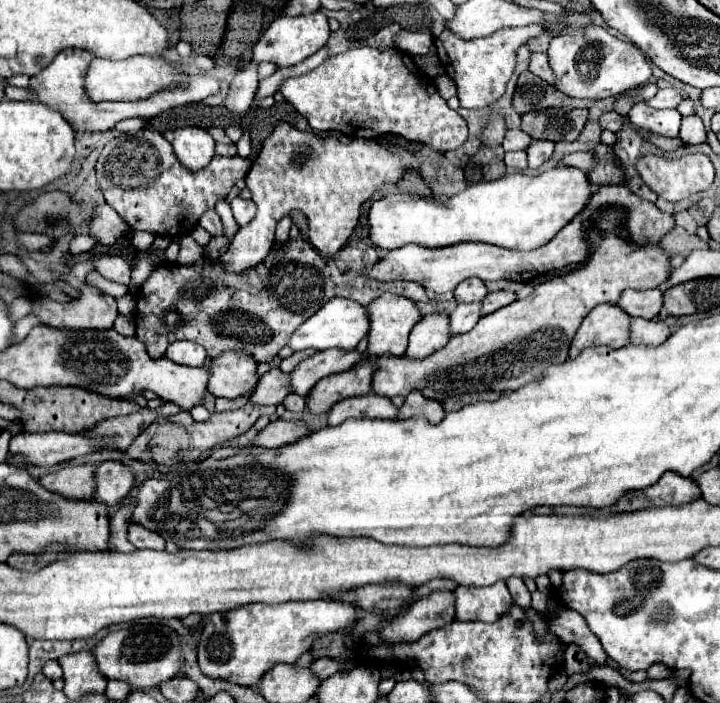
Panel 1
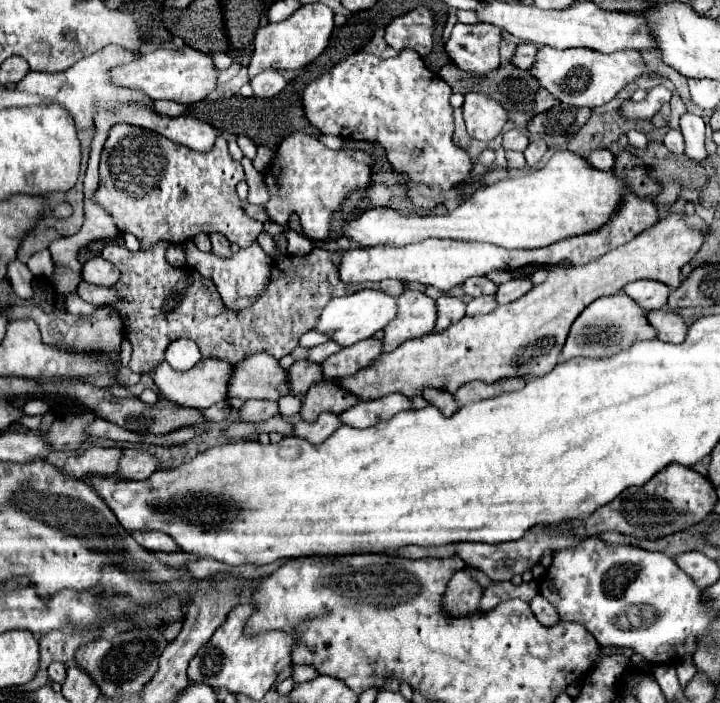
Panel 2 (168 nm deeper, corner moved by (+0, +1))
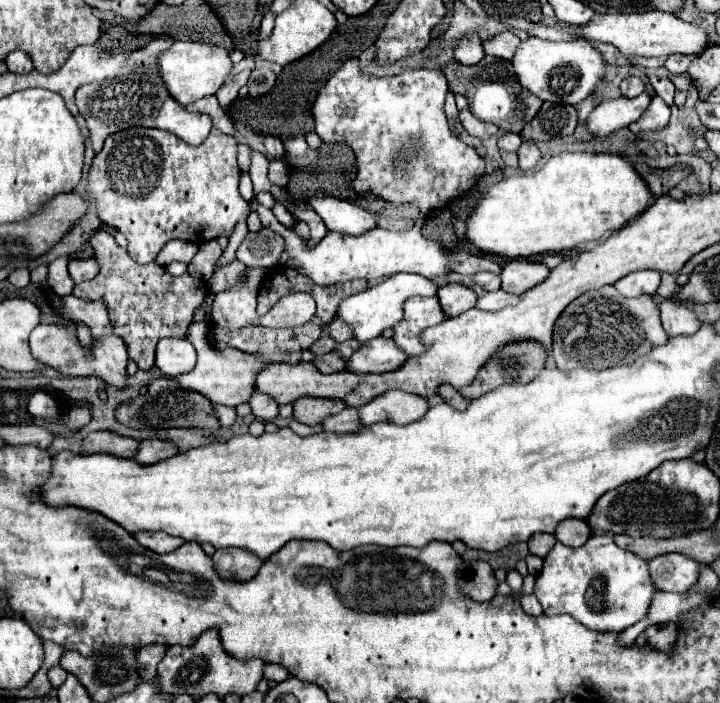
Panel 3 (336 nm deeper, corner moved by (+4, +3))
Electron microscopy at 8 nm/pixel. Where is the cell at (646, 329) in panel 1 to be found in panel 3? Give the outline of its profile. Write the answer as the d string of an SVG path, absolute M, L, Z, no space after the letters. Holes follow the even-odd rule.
M664 300L660 304L660 320L668 336L690 336L700 328L694 312L676 300Z

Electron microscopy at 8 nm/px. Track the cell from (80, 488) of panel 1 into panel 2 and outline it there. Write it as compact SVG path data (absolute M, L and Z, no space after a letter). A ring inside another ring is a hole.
M88 448L78 456L66 460L64 472L72 478L86 478L88 474L114 476L118 472L118 460L122 456L120 448Z

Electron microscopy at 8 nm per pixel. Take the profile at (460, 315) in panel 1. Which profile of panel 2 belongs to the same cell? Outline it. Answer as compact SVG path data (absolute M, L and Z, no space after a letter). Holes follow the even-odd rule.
M478 296L474 300L468 302L466 314L474 316L474 314L486 314L486 312L494 312L498 308L498 302L494 296Z

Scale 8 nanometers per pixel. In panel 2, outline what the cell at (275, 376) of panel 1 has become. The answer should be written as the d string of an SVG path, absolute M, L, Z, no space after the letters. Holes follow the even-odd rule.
M298 360L288 370L288 378L290 378L290 392L294 396L304 396L310 386L324 380L322 366L316 362L310 362L310 360Z

